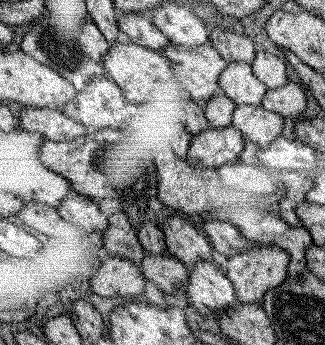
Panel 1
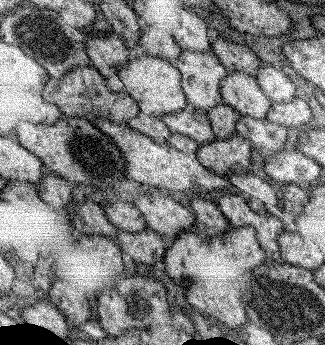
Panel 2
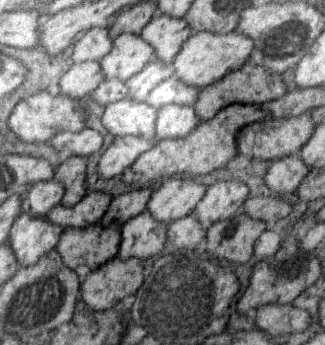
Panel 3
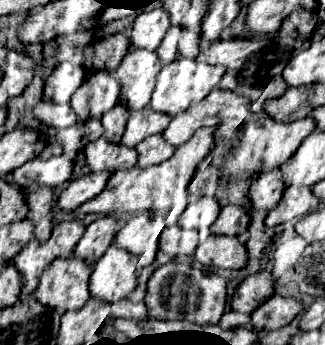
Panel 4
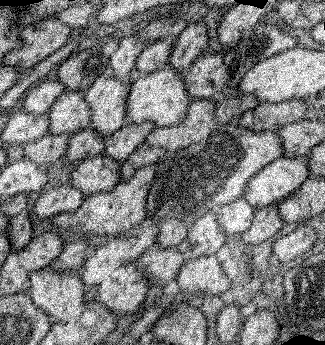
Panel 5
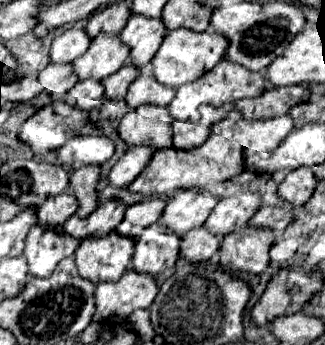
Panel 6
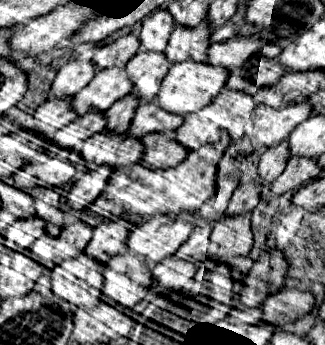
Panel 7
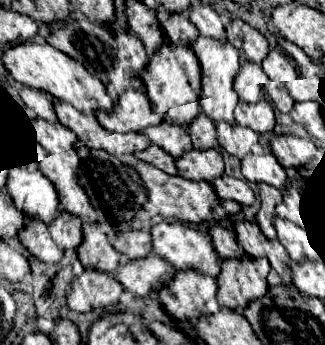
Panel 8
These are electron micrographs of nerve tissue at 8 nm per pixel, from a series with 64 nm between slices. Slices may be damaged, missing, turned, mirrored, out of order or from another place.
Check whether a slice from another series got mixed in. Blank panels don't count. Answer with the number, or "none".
none

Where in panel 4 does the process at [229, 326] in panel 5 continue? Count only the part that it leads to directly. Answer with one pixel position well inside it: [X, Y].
[259, 287]

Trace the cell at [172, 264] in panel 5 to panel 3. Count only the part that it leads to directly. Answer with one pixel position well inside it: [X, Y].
[186, 234]

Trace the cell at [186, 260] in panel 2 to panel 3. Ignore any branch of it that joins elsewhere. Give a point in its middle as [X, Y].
[142, 237]

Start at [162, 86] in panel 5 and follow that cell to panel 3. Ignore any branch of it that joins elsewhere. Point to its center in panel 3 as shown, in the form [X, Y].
[205, 58]

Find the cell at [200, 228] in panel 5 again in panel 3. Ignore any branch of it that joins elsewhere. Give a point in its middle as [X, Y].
[267, 210]

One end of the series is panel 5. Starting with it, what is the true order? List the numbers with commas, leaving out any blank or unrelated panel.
5, 8, 1, 2, 4, 7, 6, 3

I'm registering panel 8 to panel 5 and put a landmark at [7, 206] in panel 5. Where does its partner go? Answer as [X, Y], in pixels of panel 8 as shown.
[281, 198]

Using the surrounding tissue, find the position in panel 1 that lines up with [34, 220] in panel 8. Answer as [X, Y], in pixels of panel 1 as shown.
[44, 209]

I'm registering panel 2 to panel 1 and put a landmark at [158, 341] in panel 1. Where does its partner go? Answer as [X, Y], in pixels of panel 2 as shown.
[140, 320]

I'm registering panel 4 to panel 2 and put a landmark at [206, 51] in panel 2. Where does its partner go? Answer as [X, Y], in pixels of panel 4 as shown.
[127, 55]

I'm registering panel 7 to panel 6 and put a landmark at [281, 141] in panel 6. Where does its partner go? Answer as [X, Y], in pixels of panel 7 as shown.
[302, 123]

